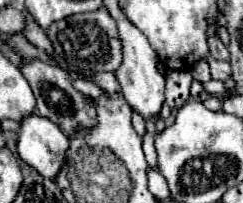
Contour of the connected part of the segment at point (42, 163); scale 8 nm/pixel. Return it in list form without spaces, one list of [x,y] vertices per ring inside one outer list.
[[[37,114],[21,120],[17,152],[41,176],[55,180],[67,154],[69,138],[57,124]]]

